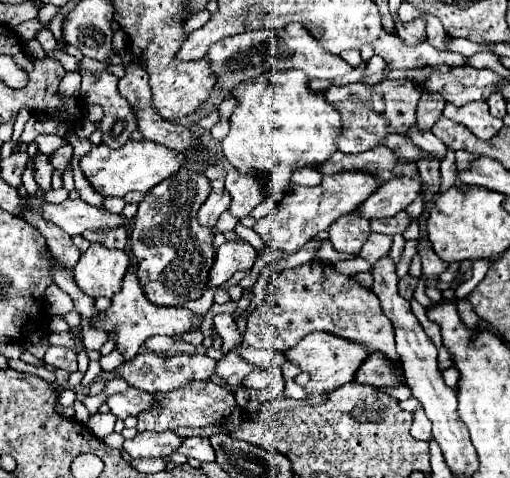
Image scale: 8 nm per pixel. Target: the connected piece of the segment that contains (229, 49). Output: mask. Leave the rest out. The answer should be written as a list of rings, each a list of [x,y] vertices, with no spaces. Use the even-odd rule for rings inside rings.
[[[287,24],[281,30],[261,28],[261,30],[251,30],[251,32],[223,38],[207,50],[207,60],[211,64],[211,72],[217,78],[217,86],[221,90],[223,98],[231,98],[237,84],[253,82],[263,72],[269,72],[269,70],[281,70],[281,72],[303,70],[307,76],[323,78],[323,80],[333,80],[333,78],[345,76],[355,70],[343,58],[325,52],[321,48],[321,44],[305,30],[303,24]]]

